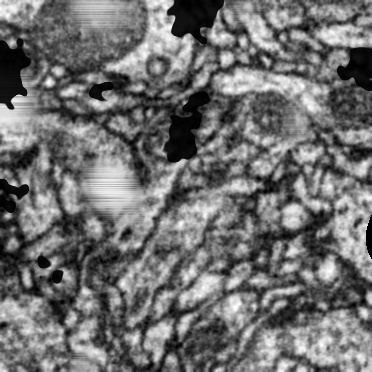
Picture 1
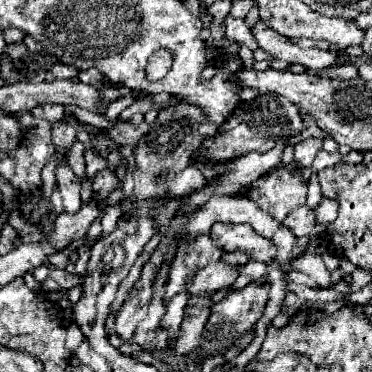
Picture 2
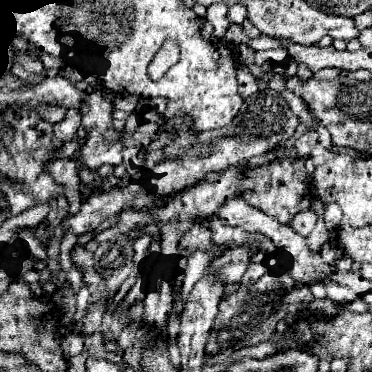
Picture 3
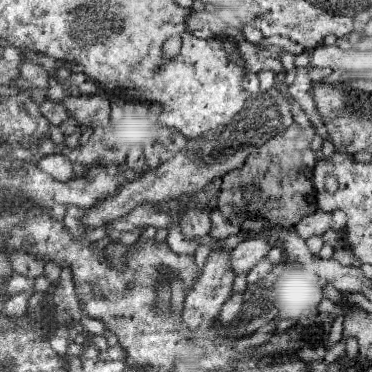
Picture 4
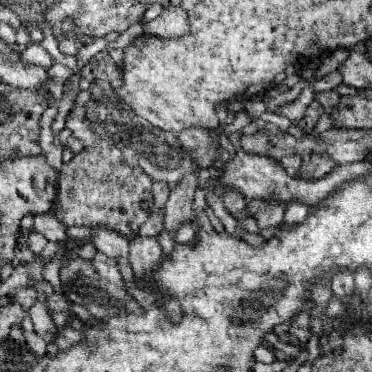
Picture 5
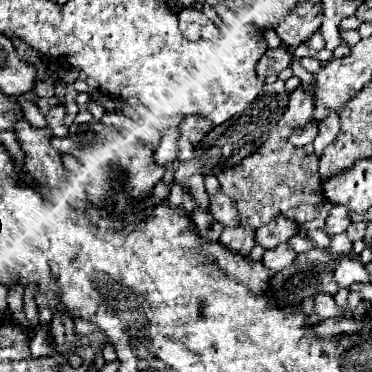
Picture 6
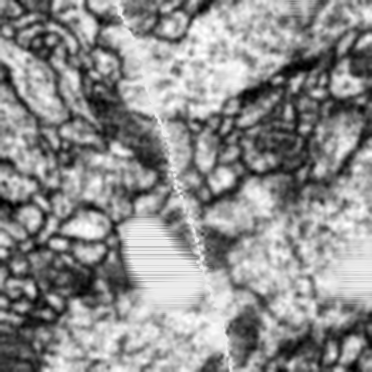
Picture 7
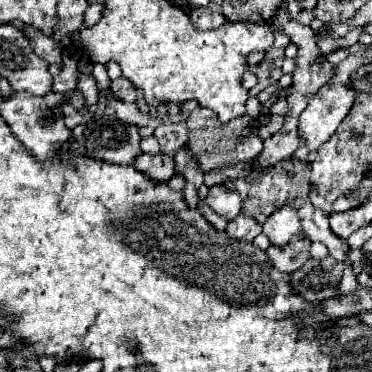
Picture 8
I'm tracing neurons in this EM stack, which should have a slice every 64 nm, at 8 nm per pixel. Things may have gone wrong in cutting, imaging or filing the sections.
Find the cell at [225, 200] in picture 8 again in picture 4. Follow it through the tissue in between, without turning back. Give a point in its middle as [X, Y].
[221, 230]

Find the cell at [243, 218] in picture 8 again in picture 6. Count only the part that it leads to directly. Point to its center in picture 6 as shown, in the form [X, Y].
[241, 238]

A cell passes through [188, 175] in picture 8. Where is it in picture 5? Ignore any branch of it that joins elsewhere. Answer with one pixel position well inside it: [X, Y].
[178, 208]

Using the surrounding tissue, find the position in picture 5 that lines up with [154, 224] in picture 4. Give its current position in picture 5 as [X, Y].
[217, 224]

